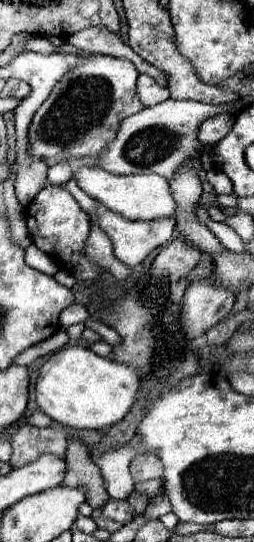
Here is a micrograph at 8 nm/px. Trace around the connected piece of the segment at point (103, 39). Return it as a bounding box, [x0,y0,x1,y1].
[67,29,169,87]

